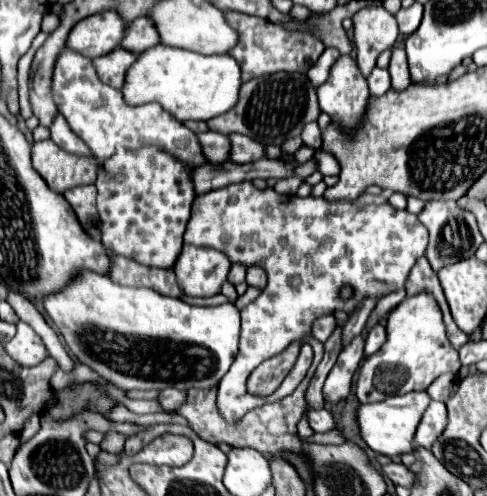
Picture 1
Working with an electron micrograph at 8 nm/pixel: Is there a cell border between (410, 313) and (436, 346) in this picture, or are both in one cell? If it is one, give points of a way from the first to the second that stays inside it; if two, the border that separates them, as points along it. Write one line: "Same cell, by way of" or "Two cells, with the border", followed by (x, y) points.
Same cell, by way of (419, 346)

